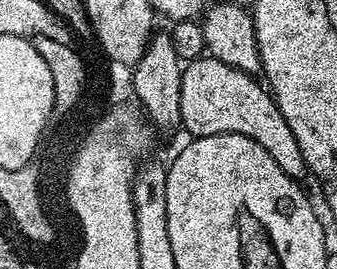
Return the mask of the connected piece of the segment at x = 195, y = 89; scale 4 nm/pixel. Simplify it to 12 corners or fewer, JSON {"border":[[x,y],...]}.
{"border":[[202,55],[181,70],[184,132],[255,139],[294,179],[295,131],[254,74]]}

